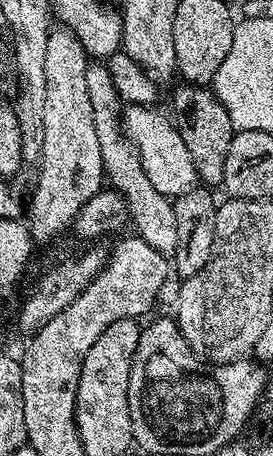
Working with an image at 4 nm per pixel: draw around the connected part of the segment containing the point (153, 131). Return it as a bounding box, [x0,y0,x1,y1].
[122,104,199,199]

